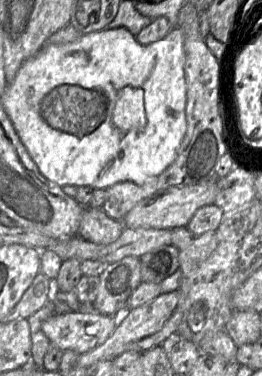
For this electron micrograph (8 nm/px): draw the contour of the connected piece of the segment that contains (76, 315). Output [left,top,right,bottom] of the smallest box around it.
[42,311,119,354]

